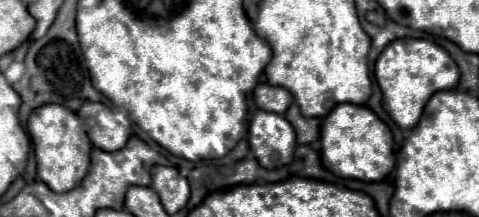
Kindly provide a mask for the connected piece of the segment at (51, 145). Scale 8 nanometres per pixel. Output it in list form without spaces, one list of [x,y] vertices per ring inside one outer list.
[[[46,104],[42,108],[36,108],[28,118],[28,132],[38,162],[38,178],[46,182],[54,192],[68,192],[76,188],[88,172],[92,152],[92,144],[76,112],[60,104]]]

